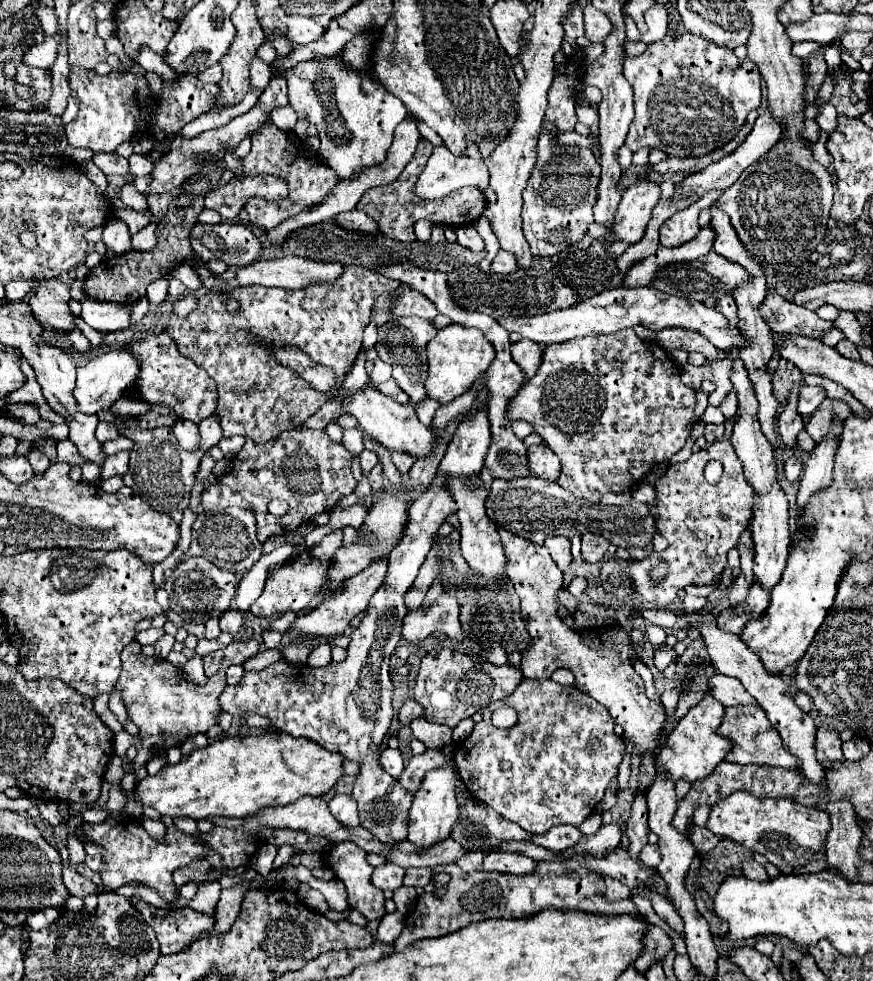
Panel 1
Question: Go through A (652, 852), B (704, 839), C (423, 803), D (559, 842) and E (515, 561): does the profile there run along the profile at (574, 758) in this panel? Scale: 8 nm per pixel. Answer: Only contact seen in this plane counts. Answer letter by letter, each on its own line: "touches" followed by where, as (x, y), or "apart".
A: apart
B: apart
C: touches (456, 769)
D: touches (556, 826)
E: touches (596, 701)

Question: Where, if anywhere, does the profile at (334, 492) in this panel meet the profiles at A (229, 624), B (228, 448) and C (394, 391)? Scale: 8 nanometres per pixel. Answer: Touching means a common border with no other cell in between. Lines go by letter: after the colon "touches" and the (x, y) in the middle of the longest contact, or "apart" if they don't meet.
A: apart
B: touches (239, 449)
C: apart

